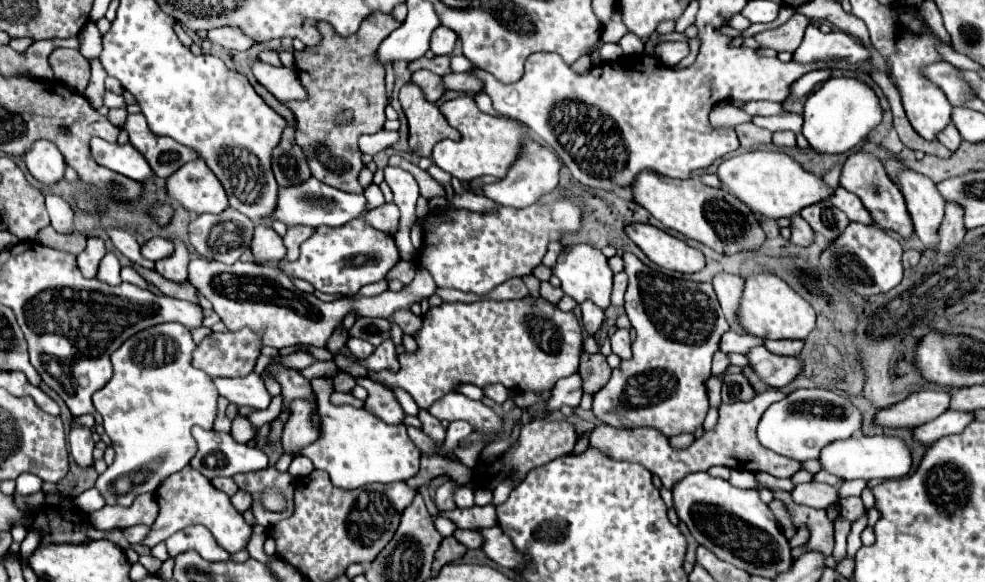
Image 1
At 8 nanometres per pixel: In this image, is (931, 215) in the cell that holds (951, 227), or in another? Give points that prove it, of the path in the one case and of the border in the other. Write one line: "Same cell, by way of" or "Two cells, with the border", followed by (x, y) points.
Two cells, with the border (936, 252), (939, 248), (940, 243), (939, 229), (942, 225), (945, 216), (945, 201)

